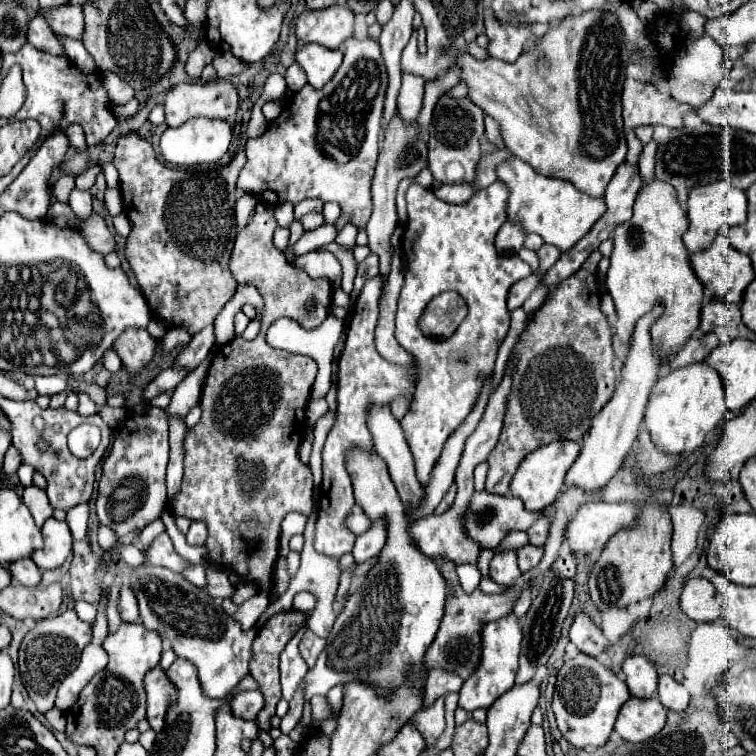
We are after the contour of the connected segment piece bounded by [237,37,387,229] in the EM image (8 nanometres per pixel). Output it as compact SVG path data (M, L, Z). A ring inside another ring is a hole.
M349 37L343 43L343 47L345 47L343 63L335 73L335 77L323 89L313 89L305 85L301 91L293 95L291 103L283 109L283 113L269 123L267 131L261 137L249 139L245 143L247 163L239 173L237 189L253 195L261 195L261 199L271 205L275 205L275 201L299 203L303 199L321 199L323 203L335 201L339 203L341 213L349 217L349 223L363 229L373 209L371 175L379 151L383 99L387 89L387 69L377 39ZM353 119L357 121L357 125L351 125Z

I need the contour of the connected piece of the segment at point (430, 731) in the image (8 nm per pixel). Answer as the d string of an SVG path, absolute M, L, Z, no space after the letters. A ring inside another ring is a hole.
M443 697L435 699L433 705L429 705L429 707L423 703L423 707L417 711L417 715L413 715L409 719L409 723L413 723L417 727L417 731L423 735L427 747L435 745L446 726L445 713L443 713Z

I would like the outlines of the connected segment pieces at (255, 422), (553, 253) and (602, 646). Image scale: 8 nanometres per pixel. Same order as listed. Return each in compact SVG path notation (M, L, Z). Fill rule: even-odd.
M293 271L289 273L289 291L285 295L263 295L265 299L265 315L263 315L263 325L259 335L253 341L245 341L241 337L235 337L231 343L223 345L209 367L203 395L201 395L201 421L187 433L185 437L185 473L181 481L181 489L175 497L169 497L167 509L173 515L181 515L187 519L201 519L207 523L209 537L207 537L207 549L211 555L211 561L219 567L227 567L235 571L237 575L257 581L259 583L259 593L251 597L247 603L236 605L227 598L223 601L223 610L237 623L241 623L243 631L249 631L265 607L269 605L269 591L271 591L271 573L273 565L277 561L277 547L279 547L279 523L289 511L301 511L301 513L311 513L313 509L313 475L311 467L299 461L297 457L297 447L303 441L305 433L305 405L309 399L311 385L317 375L317 363L311 357L297 355L297 353L287 353L281 349L271 349L265 343L265 331L269 325L279 319L279 317L291 317L297 319L303 327L317 327L325 321L329 315L331 307L331 281L321 277L321 279L311 279L307 273ZM307 299L315 301L315 309L307 311L305 303ZM235 455L245 455L247 459L263 459L267 467L267 479L263 483L261 493L253 495L251 499L239 489L233 463ZM257 553L257 559L251 559L251 555Z
M544 244L537 250L537 255L540 260L539 269L546 272L559 259L561 251L553 245Z
M585 611L575 613L573 625L569 629L569 639L579 651L593 655L593 657L597 657L601 651L605 651L609 647L607 639L603 637L603 633L595 625L595 621Z

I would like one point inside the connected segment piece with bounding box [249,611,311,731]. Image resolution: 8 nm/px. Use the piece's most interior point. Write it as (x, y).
(271, 640)

